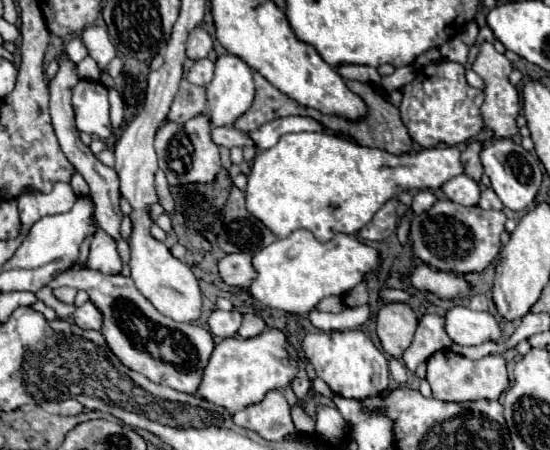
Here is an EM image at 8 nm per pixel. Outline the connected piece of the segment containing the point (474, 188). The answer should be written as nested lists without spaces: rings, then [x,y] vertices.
[[[457,175],[441,185],[441,191],[449,201],[455,201],[459,205],[477,205],[479,201],[479,185],[469,179],[467,175]]]

